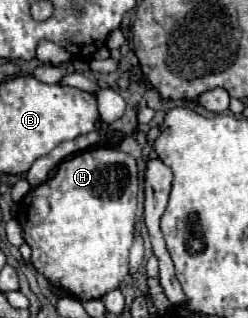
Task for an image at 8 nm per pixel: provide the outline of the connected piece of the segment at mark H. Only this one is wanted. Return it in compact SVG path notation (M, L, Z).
M95 148L63 160L53 178L33 188L17 208L25 242L31 246L31 264L51 282L69 290L77 300L95 300L121 286L129 272L129 250L135 238L137 216L137 164L135 158L115 148Z

